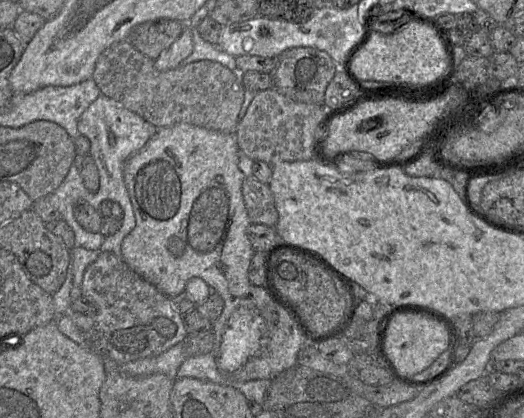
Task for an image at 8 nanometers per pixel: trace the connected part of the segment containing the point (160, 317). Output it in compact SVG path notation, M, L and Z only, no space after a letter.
M101 252L91 263L83 277L82 295L96 304L95 314L83 314L68 311L67 315L82 333L86 346L103 359L110 359L117 364L155 357L187 339L183 315L178 312L171 298L154 285L134 272L121 258L111 252Z

